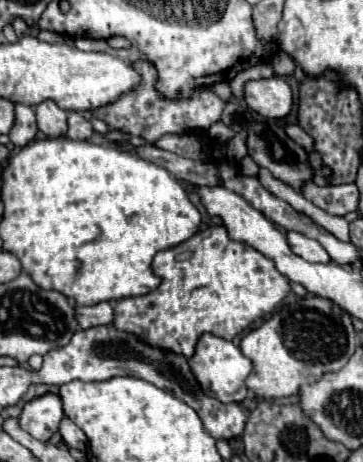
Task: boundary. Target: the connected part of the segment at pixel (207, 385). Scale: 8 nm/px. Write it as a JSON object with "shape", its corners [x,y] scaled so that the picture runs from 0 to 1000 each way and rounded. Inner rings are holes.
{"shape":[[[559,723],[537,749],[537,766],[521,775],[521,792],[554,844],[565,844],[565,853],[576,853],[581,861],[598,861],[614,874],[675,866],[683,851],[675,823],[697,792],[642,740],[587,727],[587,723]]]}

